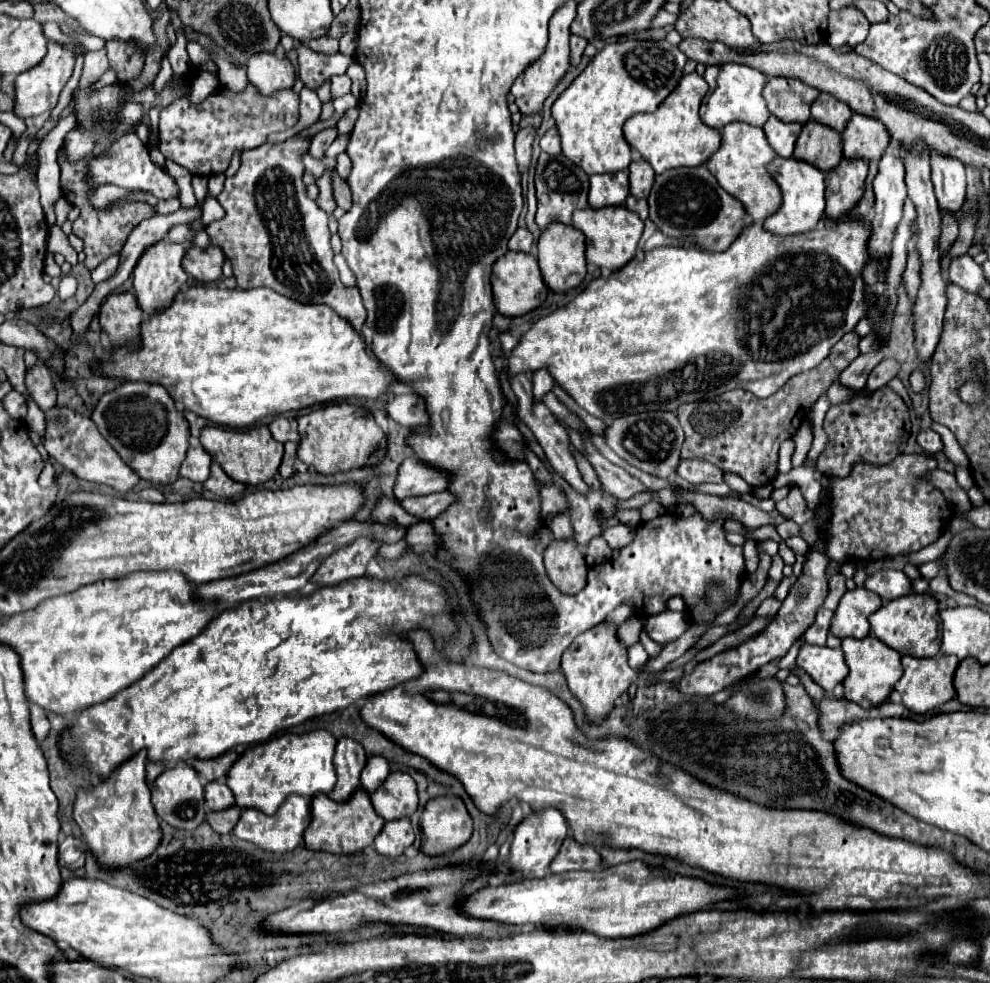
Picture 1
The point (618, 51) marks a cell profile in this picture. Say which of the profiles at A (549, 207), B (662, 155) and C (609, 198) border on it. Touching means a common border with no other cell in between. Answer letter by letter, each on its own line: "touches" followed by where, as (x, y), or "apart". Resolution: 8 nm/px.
A: touches (576, 164)
B: touches (645, 112)
C: touches (608, 172)

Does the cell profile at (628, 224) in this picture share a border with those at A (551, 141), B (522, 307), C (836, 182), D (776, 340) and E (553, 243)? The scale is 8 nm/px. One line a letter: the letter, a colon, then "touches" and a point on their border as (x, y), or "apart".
A: apart
B: apart
C: apart
D: touches (622, 266)
E: touches (584, 240)

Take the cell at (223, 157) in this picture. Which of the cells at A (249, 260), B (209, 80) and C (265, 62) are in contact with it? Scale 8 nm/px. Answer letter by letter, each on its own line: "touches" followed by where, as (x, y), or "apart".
A: touches (255, 146)
B: touches (203, 100)
C: touches (268, 95)

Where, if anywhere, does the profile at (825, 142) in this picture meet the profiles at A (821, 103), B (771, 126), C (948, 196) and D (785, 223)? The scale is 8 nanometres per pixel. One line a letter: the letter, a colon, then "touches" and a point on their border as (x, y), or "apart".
A: touches (825, 125)
B: touches (796, 139)
C: apart
D: touches (809, 162)

